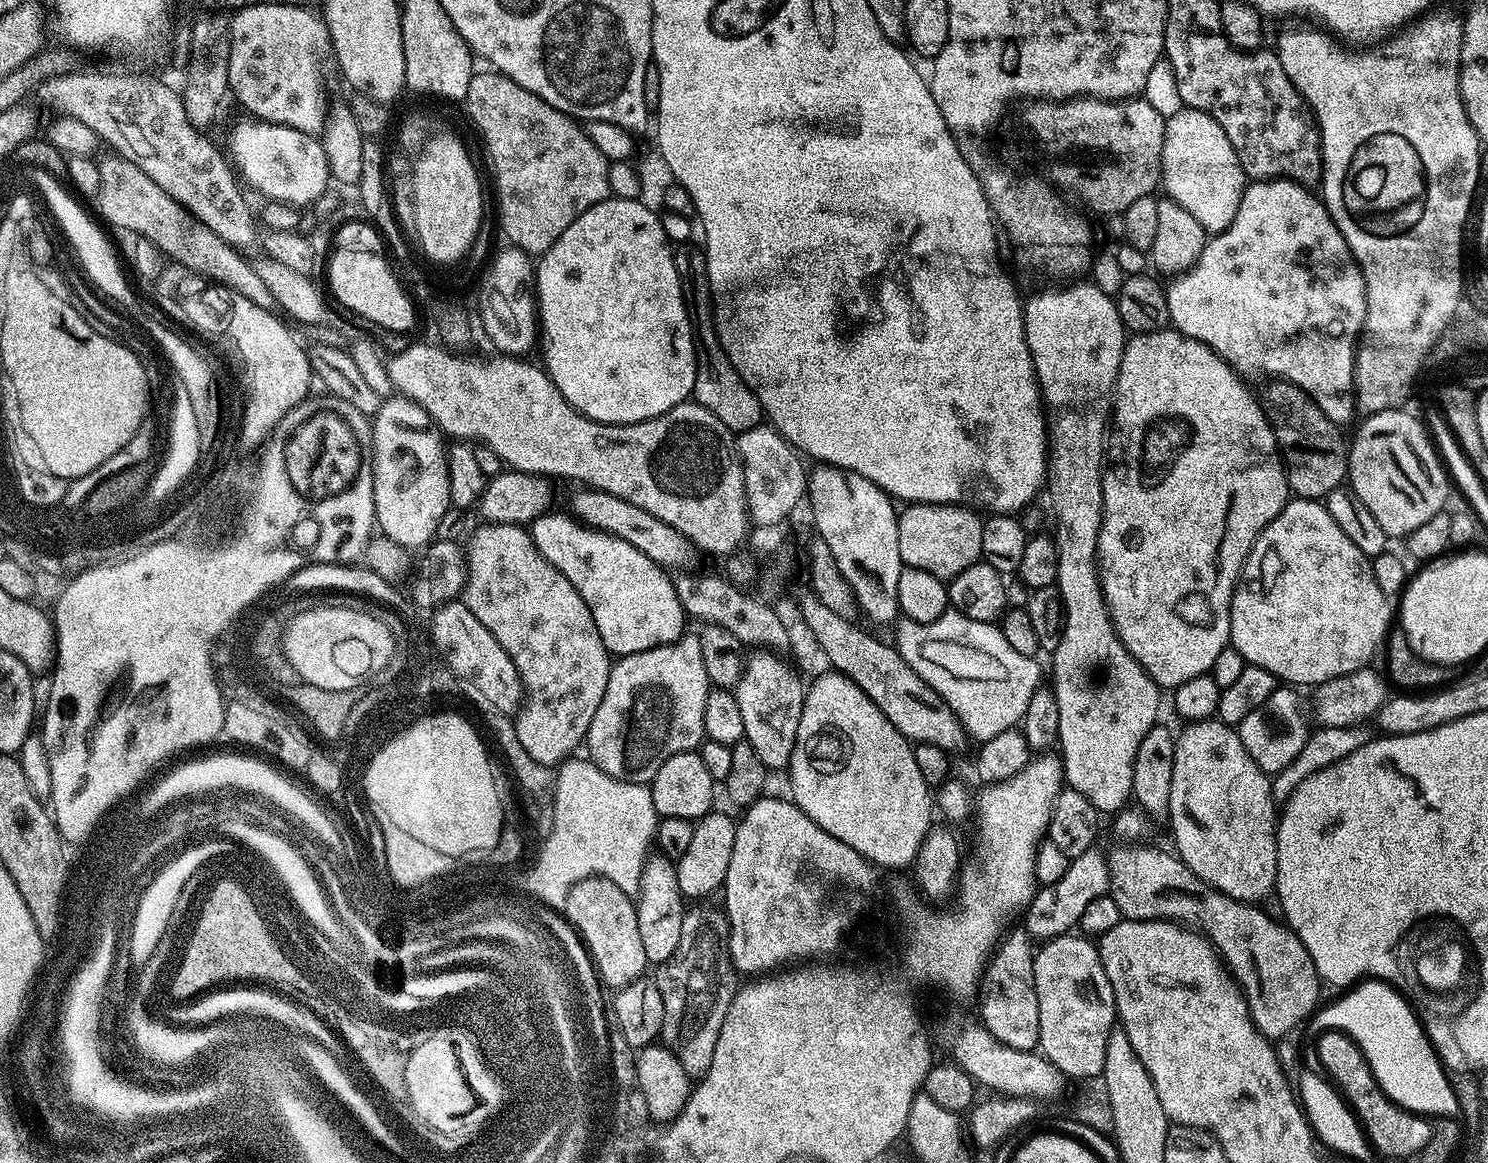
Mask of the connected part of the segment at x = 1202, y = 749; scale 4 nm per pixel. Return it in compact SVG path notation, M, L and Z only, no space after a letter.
M1219 718L1211 720L1194 720L1183 725L1184 729L1176 736L1176 753L1174 754L1174 778L1170 778L1170 802L1166 813L1167 819L1172 819L1172 840L1176 843L1175 855L1179 856L1182 863L1202 882L1210 887L1216 888L1222 894L1230 898L1240 900L1243 904L1255 905L1257 902L1264 902L1274 892L1276 886L1276 871L1278 870L1278 850L1276 849L1276 826L1278 823L1278 804L1272 801L1272 784L1269 773L1263 772L1250 758L1246 746L1242 746L1242 738L1239 731L1231 724L1223 724Z

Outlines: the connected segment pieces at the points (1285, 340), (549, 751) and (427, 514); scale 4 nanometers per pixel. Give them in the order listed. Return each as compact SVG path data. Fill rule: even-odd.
M1271 178L1269 180L1252 180L1251 183L1247 185L1244 190L1244 193L1241 196L1241 205L1238 206L1237 213L1234 214L1234 220L1230 222L1230 226L1225 229L1224 232L1219 232L1216 235L1213 235L1209 239L1208 243L1205 244L1202 254L1196 259L1191 266L1185 268L1175 277L1176 281L1171 285L1167 285L1166 291L1168 293L1168 319L1170 321L1171 327L1175 331L1182 333L1184 336L1189 336L1194 338L1198 342L1202 342L1206 345L1209 350L1212 352L1217 352L1219 356L1226 361L1228 365L1239 375L1241 378L1249 378L1248 376L1272 376L1268 378L1279 378L1281 380L1286 380L1290 384L1297 384L1301 390L1308 397L1313 400L1315 404L1322 409L1326 414L1326 418L1330 418L1334 423L1341 426L1347 426L1348 423L1352 420L1352 415L1357 415L1358 405L1356 403L1356 393L1354 391L1356 386L1356 349L1358 347L1357 337L1363 333L1365 327L1364 323L1368 317L1368 299L1366 298L1366 282L1364 281L1364 275L1360 269L1360 265L1357 264L1354 254L1350 250L1350 246L1346 246L1346 238L1342 238L1342 230L1338 230L1338 226L1334 222L1334 218L1330 213L1328 213L1327 206L1324 205L1323 199L1319 195L1316 196L1311 187L1297 183L1296 181L1289 178Z
M518 524L479 525L481 528L466 544L468 581L464 584L462 603L498 638L498 646L510 654L524 683L526 701L515 715L518 739L537 762L551 766L569 759L580 743L588 739L594 714L598 712L614 663L608 648L594 626L590 606L582 602L582 594L570 586L570 578L558 571L534 546L527 527Z
M393 394L388 399L385 399L381 409L378 410L372 420L372 465L374 466L374 510L376 511L376 522L379 531L384 531L381 532L383 539L392 540L398 546L407 550L414 550L414 548L416 548L415 550L420 550L432 543L439 519L446 514L452 503L447 460L445 458L446 448L444 444L440 445L440 440L442 441L441 433L434 427L426 412L415 404L413 400L408 400L405 396L399 394Z

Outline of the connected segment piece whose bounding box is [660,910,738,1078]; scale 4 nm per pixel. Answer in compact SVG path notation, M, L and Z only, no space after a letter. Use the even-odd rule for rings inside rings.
M717 910L712 918L712 944L710 934L700 934L700 950L692 946L688 956L674 964L662 980L662 1006L665 1007L663 1039L671 1046L677 1058L682 1062L688 1075L699 1078L710 1070L710 1062L714 1062L714 1046L718 1046L718 1034L722 1030L722 1022L726 1022L726 1010L730 1010L730 1002L738 991L738 973L732 967L732 959L728 956L728 918L723 911Z

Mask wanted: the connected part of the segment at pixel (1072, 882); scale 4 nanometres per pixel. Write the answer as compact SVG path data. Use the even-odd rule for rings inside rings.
M1093 850L1075 857L1069 863L1066 874L1058 878L1058 882L1041 887L1032 898L1032 903L1026 909L1028 924L1026 931L1029 936L1043 942L1053 940L1055 936L1071 933L1082 918L1086 906L1094 902L1094 898L1105 895L1110 888L1110 860L1099 850Z

